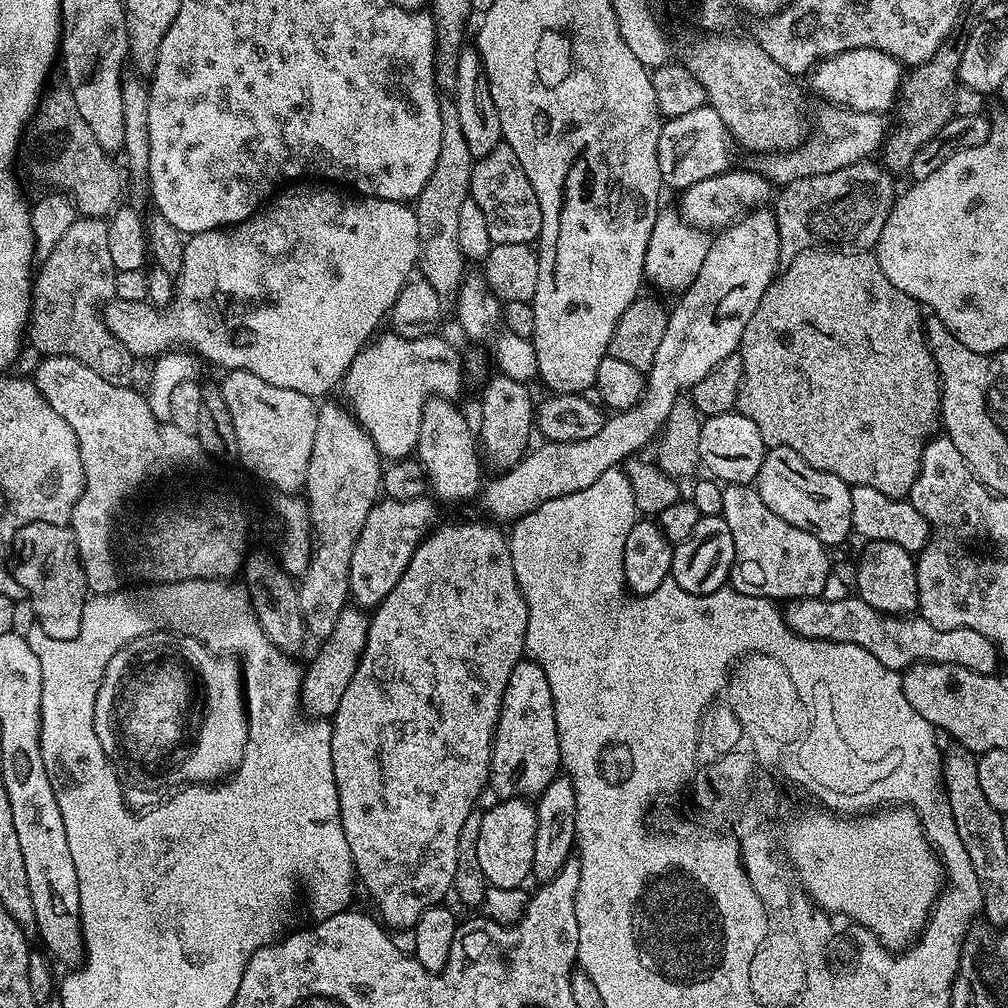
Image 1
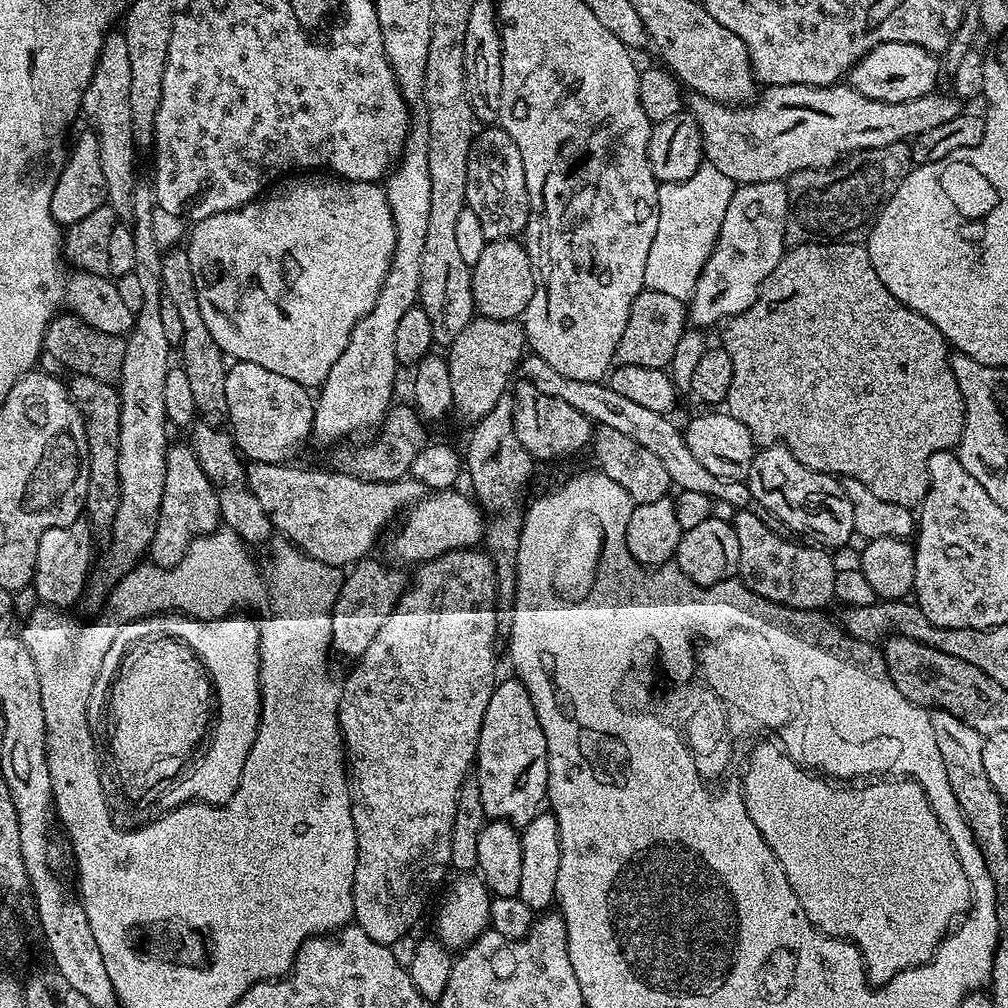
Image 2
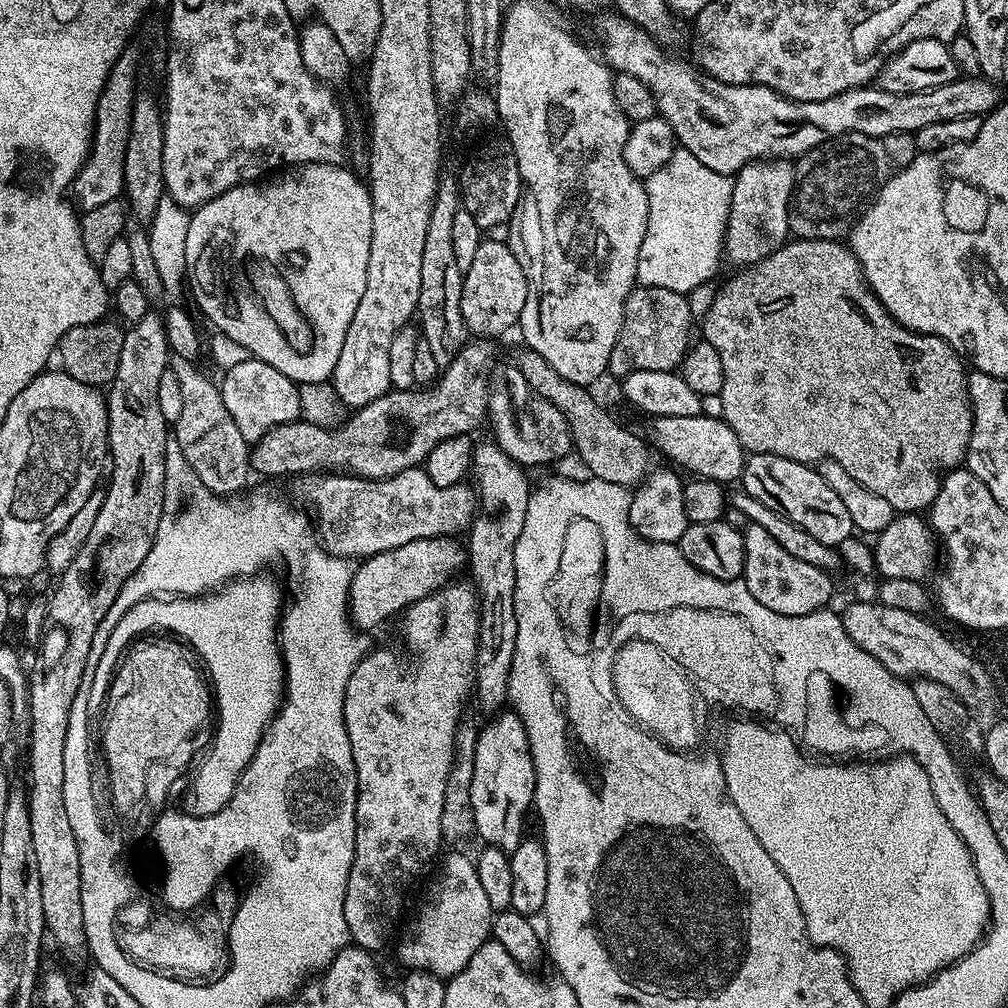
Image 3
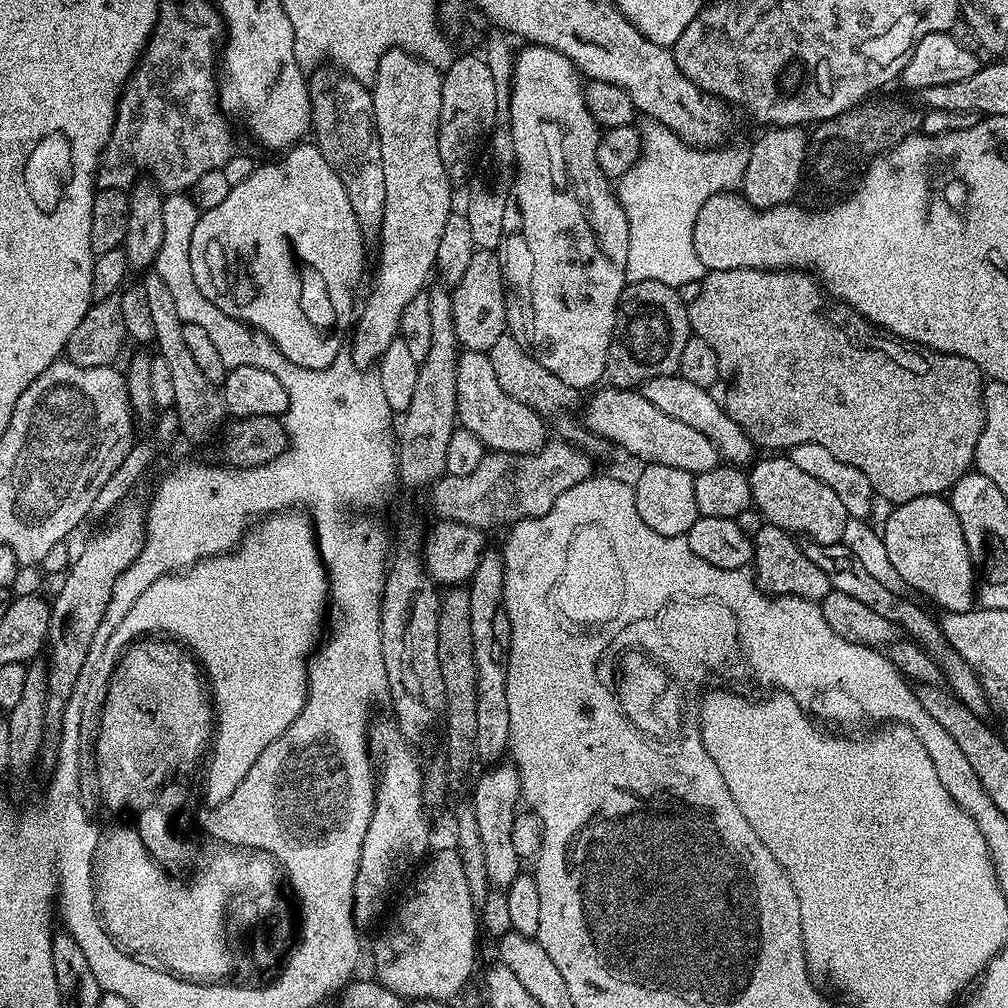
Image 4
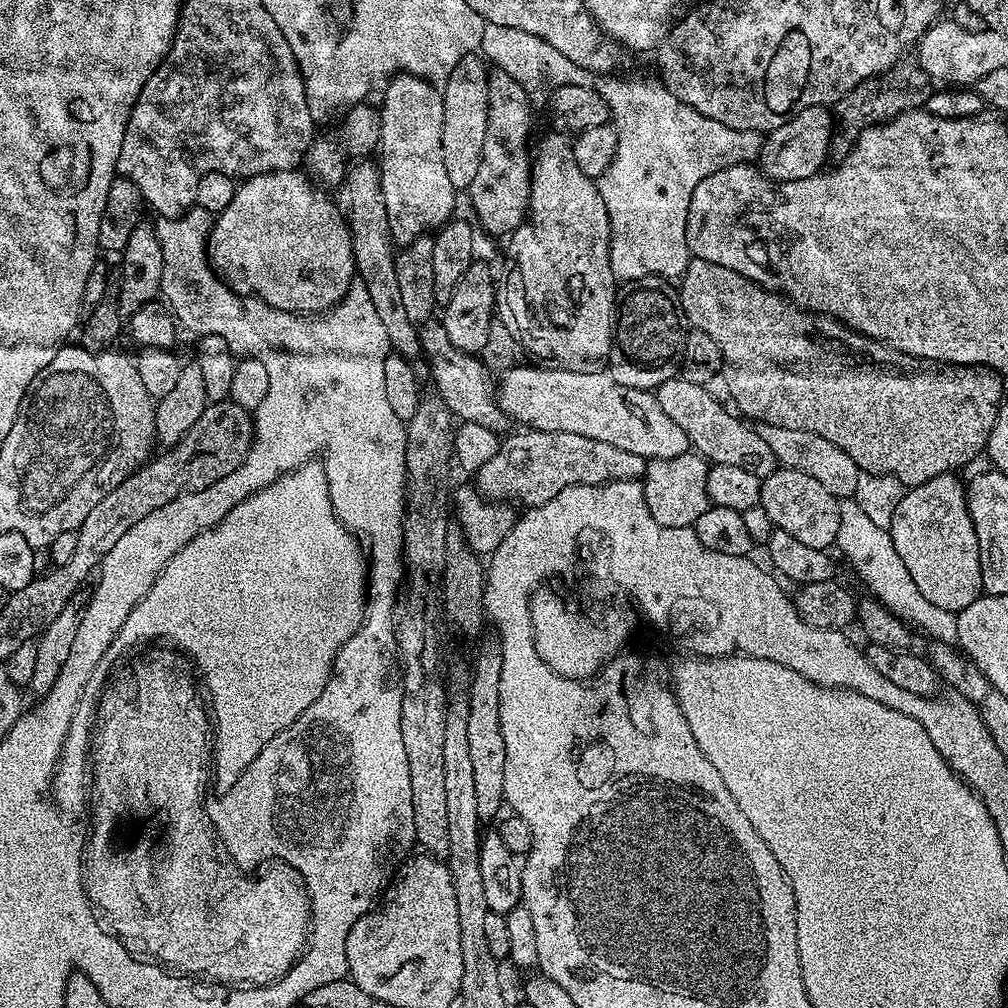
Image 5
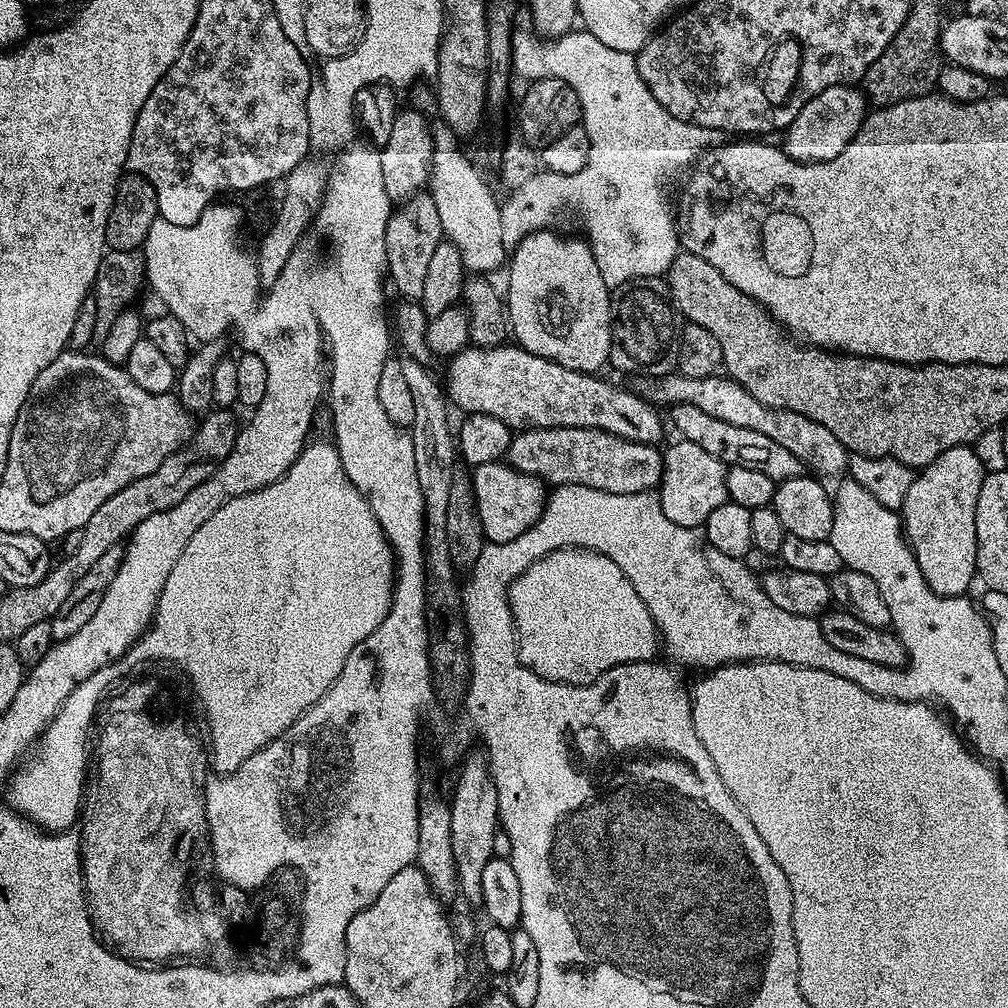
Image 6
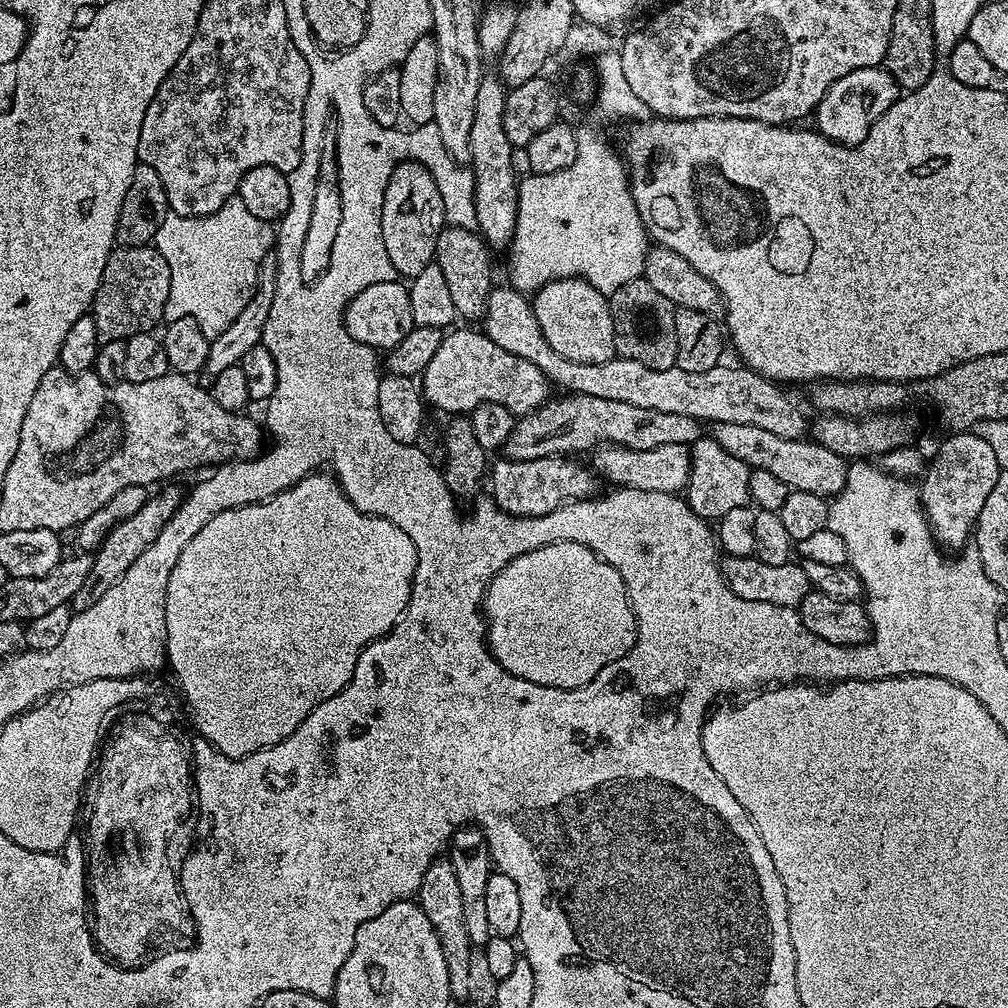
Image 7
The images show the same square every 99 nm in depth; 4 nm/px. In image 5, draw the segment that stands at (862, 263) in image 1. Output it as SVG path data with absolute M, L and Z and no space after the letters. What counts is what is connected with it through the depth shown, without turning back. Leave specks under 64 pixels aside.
M689 259L684 275L678 280L678 303L683 319L695 331L710 334L710 338L714 338L714 342L718 342L724 359L722 380L728 383L728 392L732 395L733 402L736 403L734 405L735 411L749 421L756 420L752 422L757 425L786 426L790 430L810 430L814 434L822 434L822 438L826 438L826 442L834 442L834 446L838 446L838 450L846 450L846 454L850 454L850 458L854 458L854 462L860 467L861 472L893 476L905 486L930 482L930 478L938 478L938 474L955 473L957 470L963 469L964 464L987 449L990 430L994 430L994 418L998 418L1000 403L1006 398L1005 381L1000 373L993 368L984 368L981 364L943 364L937 360L902 354L898 350L888 347L887 344L879 344L869 336L863 336L861 332L846 327L841 320L835 320L833 316L802 309L792 303L787 296L771 288L763 288L761 284L747 280L734 270L726 270L726 266L718 266L714 262L706 262L705 260Z

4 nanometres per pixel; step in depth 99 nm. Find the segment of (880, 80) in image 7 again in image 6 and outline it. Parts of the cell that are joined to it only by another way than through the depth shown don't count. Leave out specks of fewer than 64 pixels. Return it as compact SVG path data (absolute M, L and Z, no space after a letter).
M851 84L830 86L814 94L814 98L810 98L810 102L806 102L802 110L798 110L798 118L794 118L794 122L790 122L790 126L783 129L784 153L791 160L797 160L803 164L817 164L826 162L830 158L838 158L838 154L842 154L842 150L850 146L850 142L864 124L866 115L864 104L866 105L866 97L863 91Z

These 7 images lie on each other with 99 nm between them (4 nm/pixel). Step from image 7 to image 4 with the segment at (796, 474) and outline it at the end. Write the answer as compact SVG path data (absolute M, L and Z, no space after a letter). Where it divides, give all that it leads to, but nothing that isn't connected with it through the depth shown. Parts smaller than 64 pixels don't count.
M677 374L650 378L640 385L638 391L646 398L646 402L650 402L650 406L662 410L662 414L670 414L670 418L678 418L678 422L698 430L698 434L706 434L706 438L710 438L710 442L716 447L717 457L721 461L732 466L748 466L753 463L752 440L736 425L734 418L730 418L723 403L717 397L716 400L712 397L713 393L709 389L694 386L694 382L686 382L686 378Z

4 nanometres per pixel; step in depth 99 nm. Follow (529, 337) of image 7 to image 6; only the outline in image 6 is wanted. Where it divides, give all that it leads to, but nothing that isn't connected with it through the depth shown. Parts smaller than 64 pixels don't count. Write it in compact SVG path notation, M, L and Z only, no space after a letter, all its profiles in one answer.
M648 374L637 380L640 381L634 385L635 391L653 406L693 404L706 410L706 414L714 414L714 418L722 418L722 422L730 422L730 426L746 426L746 430L758 430L758 434L766 434L766 438L779 442L785 450L790 450L790 454L803 462L805 469L821 477L839 477L849 471L848 449L842 446L842 442L838 442L838 438L834 438L834 434L830 434L830 430L826 430L826 426L822 426L822 422L814 422L814 418L806 418L785 408L767 408L736 380L720 374L706 378L686 378L679 374Z

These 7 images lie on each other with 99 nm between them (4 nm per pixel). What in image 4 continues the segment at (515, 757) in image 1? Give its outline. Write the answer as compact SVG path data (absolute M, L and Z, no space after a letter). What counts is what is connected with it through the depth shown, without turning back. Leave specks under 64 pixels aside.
M496 762L489 772L484 772L476 780L470 803L474 818L478 818L478 838L482 838L482 854L486 858L486 874L489 885L496 890L507 890L510 882L522 874L520 852L512 831L516 828L516 803L521 803L520 775L511 762Z

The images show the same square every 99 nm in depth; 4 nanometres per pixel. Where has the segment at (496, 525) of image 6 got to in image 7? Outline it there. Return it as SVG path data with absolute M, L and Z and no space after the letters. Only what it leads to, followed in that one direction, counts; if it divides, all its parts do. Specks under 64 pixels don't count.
M560 456L532 460L500 458L490 468L491 499L509 516L541 516L550 514L550 510L569 500L586 500L597 495L598 480L593 469L588 466L583 468L574 461Z

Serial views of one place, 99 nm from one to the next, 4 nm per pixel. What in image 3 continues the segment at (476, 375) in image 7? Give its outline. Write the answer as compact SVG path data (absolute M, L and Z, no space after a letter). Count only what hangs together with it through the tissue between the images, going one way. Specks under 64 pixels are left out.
M707 414L674 418L657 416L651 421L652 436L658 447L674 460L681 469L686 468L695 477L714 480L718 484L731 485L731 480L739 481L744 474L746 453L734 430L722 418L716 420Z

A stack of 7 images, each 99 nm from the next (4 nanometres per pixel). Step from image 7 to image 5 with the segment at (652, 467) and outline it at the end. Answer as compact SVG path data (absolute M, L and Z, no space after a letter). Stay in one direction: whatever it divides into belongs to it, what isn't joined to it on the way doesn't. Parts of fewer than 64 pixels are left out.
M516 430L513 436L505 435L501 439L498 446L498 454L494 454L494 458L490 458L490 462L486 462L486 466L482 466L474 474L475 487L479 488L482 495L493 502L507 502L513 506L521 506L525 509L537 508L546 502L550 502L550 498L554 498L558 494L562 494L562 490L566 490L575 484L609 484L610 482L618 482L619 480L640 480L644 475L646 461L638 454L629 454L627 450L622 450L619 446L610 446L607 442L597 442L595 438L582 438L582 434L562 434L561 432L547 432L546 430Z

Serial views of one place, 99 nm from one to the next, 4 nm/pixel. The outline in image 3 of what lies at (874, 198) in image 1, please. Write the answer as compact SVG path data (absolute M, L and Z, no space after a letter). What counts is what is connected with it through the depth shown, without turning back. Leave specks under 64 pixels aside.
M846 132L827 144L819 144L795 161L796 186L792 193L788 227L801 240L843 241L858 213L875 197L884 183L898 174L918 154L911 132L867 136Z

